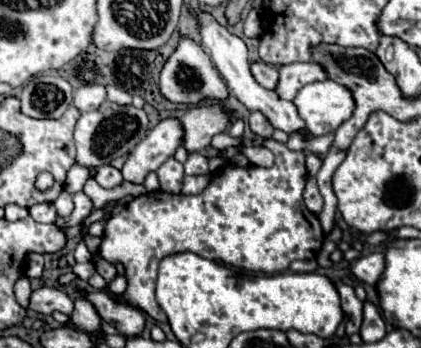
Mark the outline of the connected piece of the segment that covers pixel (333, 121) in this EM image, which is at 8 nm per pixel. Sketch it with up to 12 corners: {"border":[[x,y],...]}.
{"border":[[332,79],[308,83],[294,105],[312,135],[334,133],[354,111]]}

